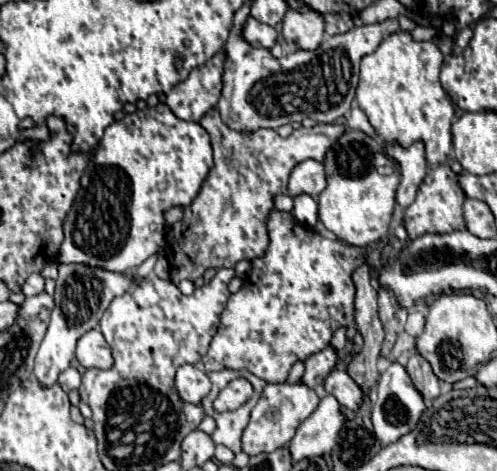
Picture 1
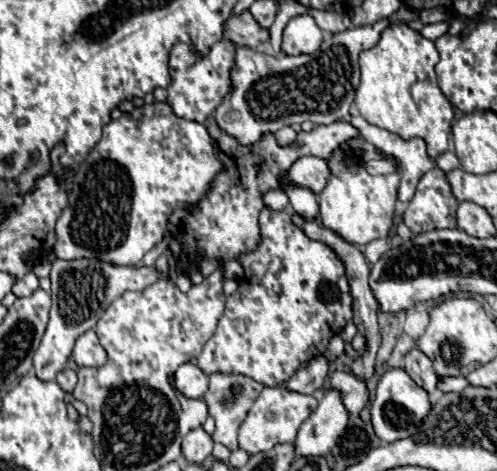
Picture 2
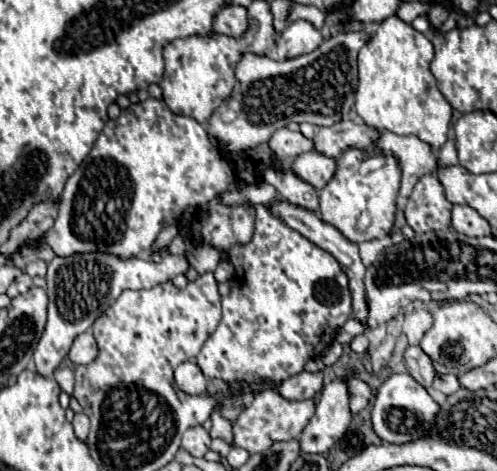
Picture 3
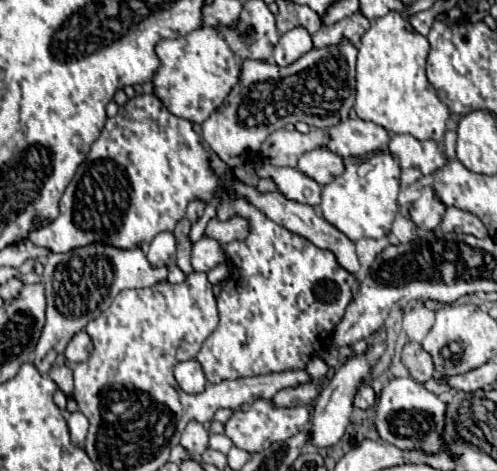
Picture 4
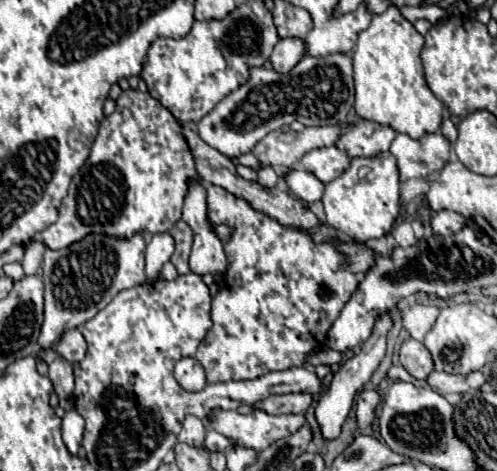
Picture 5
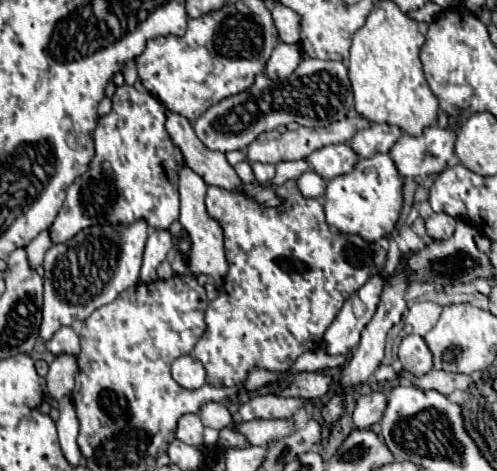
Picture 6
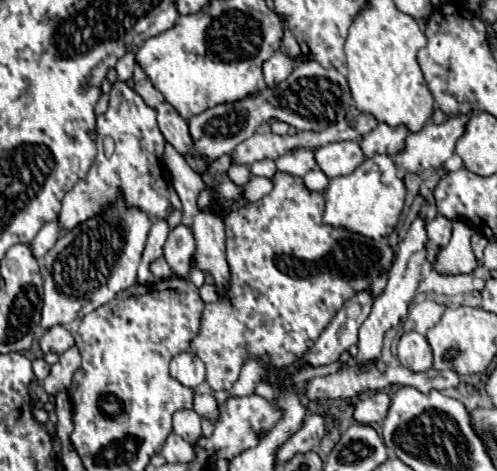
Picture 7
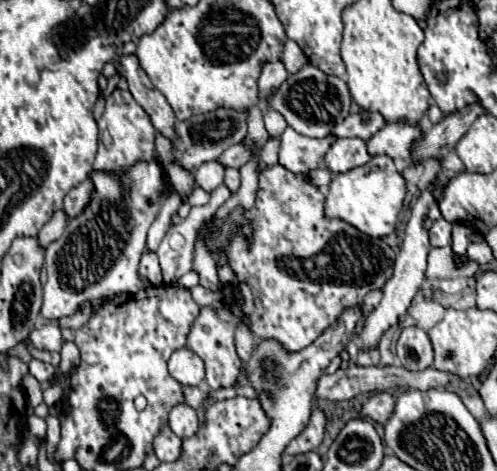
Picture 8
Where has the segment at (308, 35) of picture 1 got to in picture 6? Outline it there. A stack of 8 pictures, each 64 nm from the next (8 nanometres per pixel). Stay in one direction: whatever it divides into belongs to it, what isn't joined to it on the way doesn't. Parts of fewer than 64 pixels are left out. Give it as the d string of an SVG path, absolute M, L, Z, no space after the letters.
M280 42L266 62L266 76L270 80L284 80L296 70L298 62L300 62L300 48L296 44Z

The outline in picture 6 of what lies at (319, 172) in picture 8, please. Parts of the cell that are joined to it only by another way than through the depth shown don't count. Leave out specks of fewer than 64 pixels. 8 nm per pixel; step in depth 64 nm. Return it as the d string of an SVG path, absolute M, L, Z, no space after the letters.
M314 170L304 172L296 182L298 182L300 192L304 196L308 196L308 198L320 198L324 194L324 190L326 190L326 180Z

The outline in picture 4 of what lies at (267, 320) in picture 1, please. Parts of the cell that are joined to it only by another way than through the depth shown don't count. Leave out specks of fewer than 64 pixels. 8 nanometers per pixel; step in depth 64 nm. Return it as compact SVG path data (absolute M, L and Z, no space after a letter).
M218 190L216 196L222 198L216 218L230 220L240 216L248 220L250 232L244 240L224 246L230 274L216 298L220 322L204 340L196 360L202 364L210 384L306 368L310 358L322 354L332 344L334 326L352 298L356 276L346 272L330 250L322 250L268 220L246 200L230 198L226 190Z

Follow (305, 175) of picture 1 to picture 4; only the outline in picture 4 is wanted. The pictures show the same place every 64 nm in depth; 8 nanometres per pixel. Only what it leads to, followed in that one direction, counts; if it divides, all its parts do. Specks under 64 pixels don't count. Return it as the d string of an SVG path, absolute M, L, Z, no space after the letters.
M316 148L300 156L298 170L314 178L320 186L326 186L328 182L332 182L336 176L344 172L344 160L328 148Z

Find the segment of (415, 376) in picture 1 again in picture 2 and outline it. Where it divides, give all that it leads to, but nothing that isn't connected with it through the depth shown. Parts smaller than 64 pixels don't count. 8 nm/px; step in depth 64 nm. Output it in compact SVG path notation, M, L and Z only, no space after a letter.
M416 346L406 354L406 372L426 392L436 390L438 376L432 368L432 360L428 356L424 356L424 352L420 352Z

